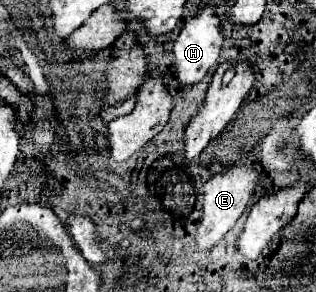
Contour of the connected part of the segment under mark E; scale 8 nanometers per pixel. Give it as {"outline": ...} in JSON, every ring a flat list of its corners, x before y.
{"outline":[[229,168,227,172,221,172,213,176,205,186,203,186,203,206,201,206,201,218,197,220,197,230,195,230,195,250,197,252,209,252,215,248,225,234,235,226,239,216,245,212,253,192,255,192,255,180,257,172,249,168]]}

